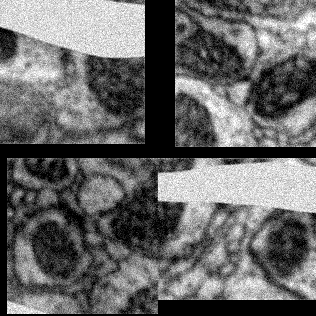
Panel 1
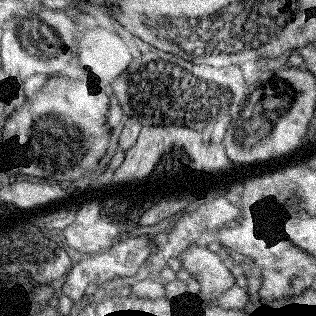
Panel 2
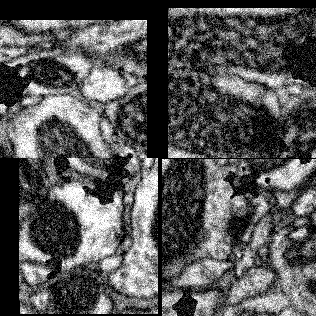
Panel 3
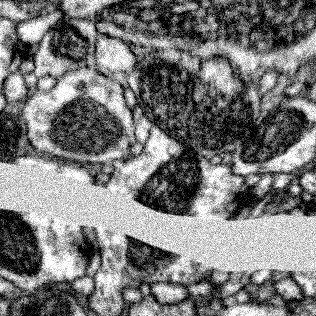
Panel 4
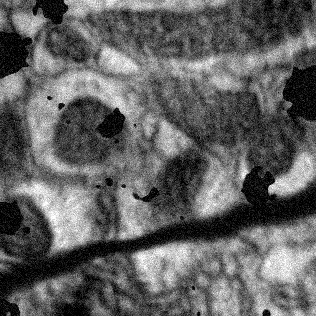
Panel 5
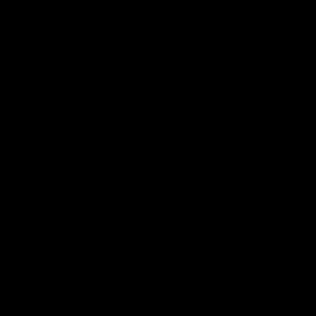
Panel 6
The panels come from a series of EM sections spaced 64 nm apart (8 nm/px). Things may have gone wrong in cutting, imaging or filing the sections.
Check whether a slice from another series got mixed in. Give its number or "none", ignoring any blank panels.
none

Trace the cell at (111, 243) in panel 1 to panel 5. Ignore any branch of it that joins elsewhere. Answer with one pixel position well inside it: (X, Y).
(151, 119)

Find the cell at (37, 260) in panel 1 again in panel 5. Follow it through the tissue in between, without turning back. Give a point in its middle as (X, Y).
(86, 121)

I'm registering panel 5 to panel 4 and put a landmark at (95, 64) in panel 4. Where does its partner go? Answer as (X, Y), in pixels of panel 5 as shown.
(97, 66)

